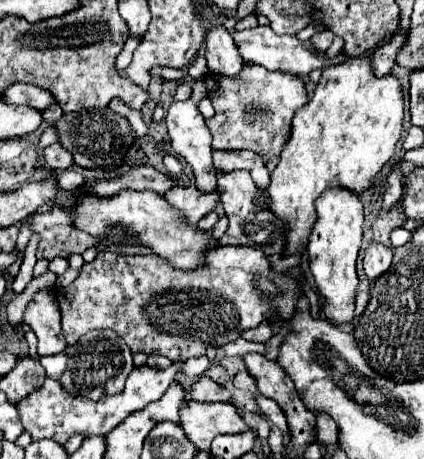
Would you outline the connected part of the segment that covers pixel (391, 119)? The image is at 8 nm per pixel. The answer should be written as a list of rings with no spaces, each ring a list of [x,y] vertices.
[[[362,55],[358,59],[348,59],[338,65],[330,65],[322,69],[322,77],[316,85],[314,97],[298,109],[292,121],[292,135],[290,141],[286,143],[280,161],[276,169],[270,173],[270,209],[276,211],[276,215],[282,215],[286,219],[286,227],[290,227],[288,247],[286,255],[300,253],[304,245],[308,243],[312,223],[316,221],[316,211],[314,211],[314,201],[320,197],[320,193],[326,187],[340,185],[348,187],[356,193],[372,185],[374,175],[388,163],[388,159],[394,155],[396,143],[402,135],[402,119],[404,119],[404,101],[402,101],[402,85],[396,75],[386,75],[386,77],[376,77],[372,73],[372,61],[370,55]]]

